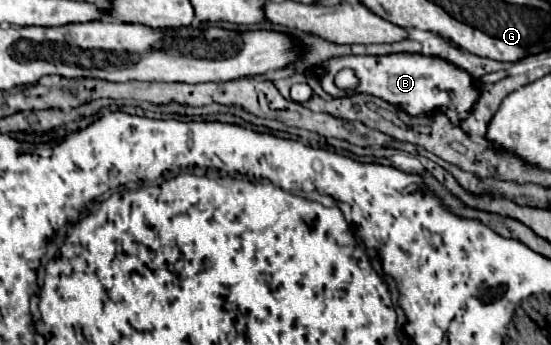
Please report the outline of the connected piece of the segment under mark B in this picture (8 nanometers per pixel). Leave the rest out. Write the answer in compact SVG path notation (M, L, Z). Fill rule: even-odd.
M389 53L389 55L345 55L345 57L333 57L329 61L323 61L321 65L311 65L303 69L305 77L315 79L325 93L331 97L341 97L337 85L333 83L333 77L341 69L353 69L359 77L359 87L355 93L349 95L361 95L367 93L371 97L379 97L385 103L395 105L403 113L411 117L431 117L439 107L449 107L455 111L457 119L463 121L469 117L473 105L481 97L481 83L467 71L455 67L453 63L441 59L441 57L431 57L431 55L421 55L421 53ZM317 69L323 69L325 75L319 75Z

